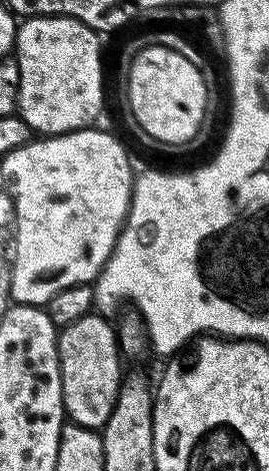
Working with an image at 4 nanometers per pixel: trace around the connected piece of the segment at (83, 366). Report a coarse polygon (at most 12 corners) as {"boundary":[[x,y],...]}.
{"boundary":[[101,317],[58,332],[66,414],[104,429],[123,384]]}

